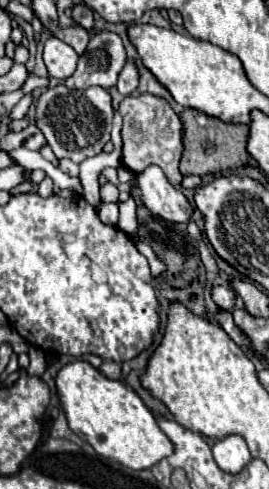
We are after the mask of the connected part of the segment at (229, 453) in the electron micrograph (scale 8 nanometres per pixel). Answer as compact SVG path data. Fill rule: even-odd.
M230 435L216 441L212 447L212 455L224 473L240 473L240 469L244 469L250 461L248 445L238 435Z

